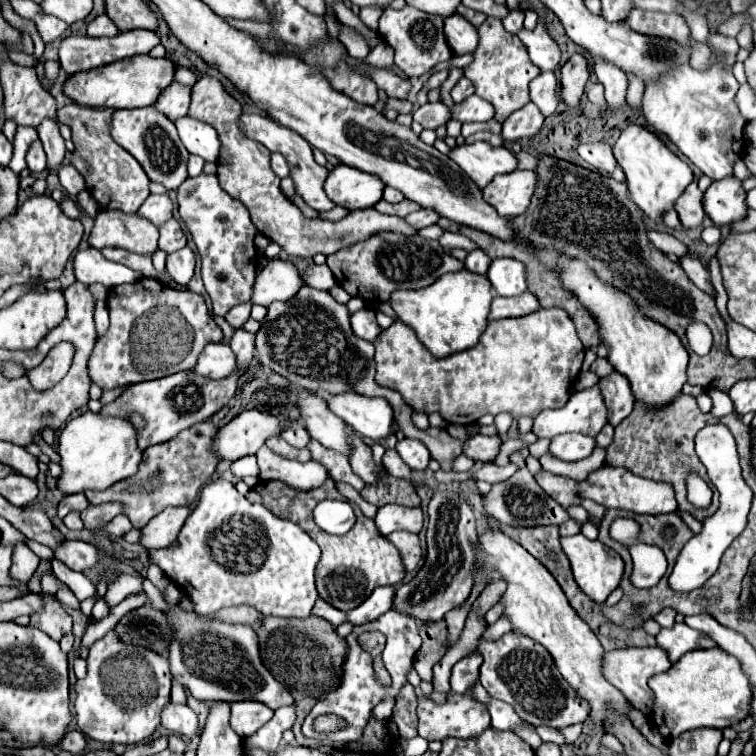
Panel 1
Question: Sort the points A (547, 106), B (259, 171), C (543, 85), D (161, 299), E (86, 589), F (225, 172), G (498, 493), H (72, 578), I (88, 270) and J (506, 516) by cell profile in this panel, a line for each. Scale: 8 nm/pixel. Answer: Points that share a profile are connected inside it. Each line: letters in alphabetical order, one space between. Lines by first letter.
A C
B F
D
E H
G J
I

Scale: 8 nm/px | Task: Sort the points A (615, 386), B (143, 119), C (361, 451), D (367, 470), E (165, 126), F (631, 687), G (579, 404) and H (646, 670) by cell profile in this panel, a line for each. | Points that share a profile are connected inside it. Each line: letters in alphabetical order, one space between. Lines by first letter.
A
B E
C D
F H
G

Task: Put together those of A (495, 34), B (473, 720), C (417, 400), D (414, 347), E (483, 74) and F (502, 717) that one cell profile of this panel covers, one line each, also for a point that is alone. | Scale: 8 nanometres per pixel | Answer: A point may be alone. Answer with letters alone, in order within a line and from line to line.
A E
B
C D
F

